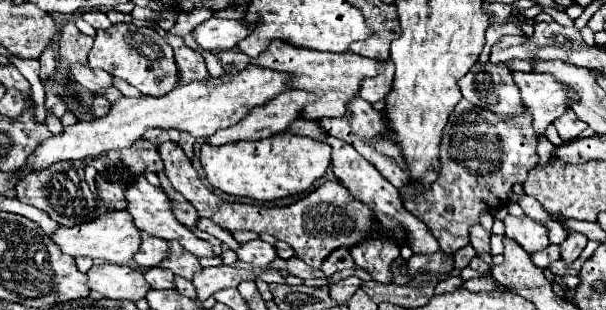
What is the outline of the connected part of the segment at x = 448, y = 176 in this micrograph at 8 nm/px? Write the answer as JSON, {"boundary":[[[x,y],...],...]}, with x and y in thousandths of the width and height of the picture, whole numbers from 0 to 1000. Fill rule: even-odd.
{"boundary":[[[762,319],[756,339],[752,339],[752,352],[743,365],[743,384],[739,384],[739,397],[736,397],[736,410],[733,410],[733,435],[729,435],[729,461],[726,461],[726,571],[723,571],[723,584],[713,597],[713,610],[710,610],[710,623],[703,629],[703,655],[683,655],[683,629],[670,629],[670,610],[667,610],[667,629],[663,629],[663,642],[670,642],[667,648],[667,668],[683,694],[683,700],[690,700],[693,713],[700,713],[703,719],[703,732],[713,745],[713,758],[719,765],[719,777],[726,784],[726,803],[736,816],[736,823],[746,823],[749,810],[756,810],[759,797],[766,797],[769,784],[772,784],[772,771],[776,771],[776,732],[779,726],[785,726],[785,719],[792,719],[792,694],[799,694],[799,687],[809,687],[809,681],[815,681],[818,668],[822,674],[828,674],[828,668],[835,668],[838,661],[838,648],[845,642],[845,597],[848,597],[848,584],[868,584],[868,571],[871,571],[871,552],[878,552],[881,539],[884,539],[884,526],[888,526],[888,494],[884,494],[884,461],[888,461],[888,435],[881,429],[881,416],[878,416],[878,371],[868,358],[861,377],[848,377],[848,384],[838,384],[838,390],[832,390],[832,384],[825,384],[825,377],[818,377],[815,365],[809,365],[809,358],[799,358],[799,352],[792,352],[792,345],[785,345],[785,339],[779,339],[776,326],[769,326],[769,319]],[[746,603],[759,603],[759,623],[752,629],[749,616],[746,616]]]}

